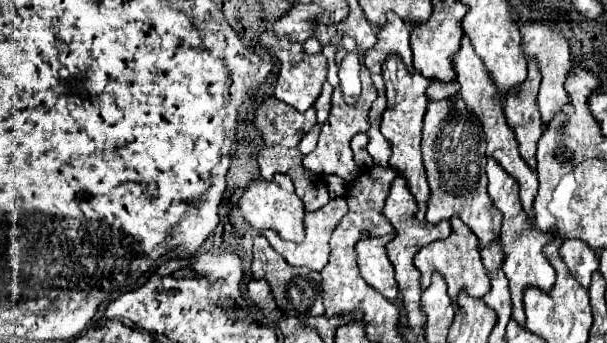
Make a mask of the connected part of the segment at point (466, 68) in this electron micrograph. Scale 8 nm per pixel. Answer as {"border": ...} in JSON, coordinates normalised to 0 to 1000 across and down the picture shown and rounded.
{"border":[[[763,105],[763,117],[759,117],[759,140],[746,175],[746,198],[753,216],[753,239],[759,245],[759,286],[766,292],[769,315],[776,327],[783,327],[783,338],[792,350],[796,379],[802,391],[802,449],[812,455],[842,513],[848,513],[848,525],[855,531],[858,595],[862,595],[865,618],[871,624],[871,636],[878,636],[878,577],[885,566],[885,501],[875,496],[868,484],[868,472],[855,455],[852,402],[845,391],[845,373],[832,350],[829,303],[822,303],[822,292],[815,292],[815,245],[809,245],[809,227],[802,222],[802,198],[796,198],[796,175],[789,175],[789,163],[783,163],[783,146],[776,140],[776,128],[769,128],[769,105]]]}

